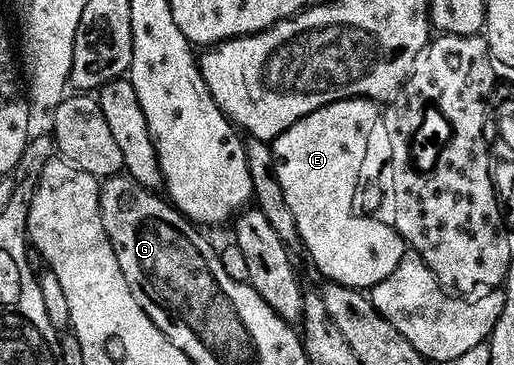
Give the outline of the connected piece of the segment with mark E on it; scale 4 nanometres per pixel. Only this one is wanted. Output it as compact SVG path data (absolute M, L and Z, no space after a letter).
M354 97L352 101L336 101L333 105L325 105L319 111L315 111L311 115L307 115L299 123L295 123L283 135L279 135L276 141L272 142L273 154L275 155L275 167L279 175L279 183L283 187L283 195L287 195L287 207L291 207L291 215L295 215L295 223L299 227L299 235L304 252L309 252L311 260L317 264L317 269L323 276L335 285L346 285L352 289L362 291L372 291L379 283L383 283L383 279L387 279L387 275L391 275L391 271L395 271L395 267L399 267L399 263L403 259L403 255L407 251L405 240L399 236L396 228L392 224L384 225L381 221L376 221L373 217L364 217L363 214L357 213L357 184L361 181L361 168L366 168L367 162L371 157L371 146L373 143L373 132L375 131L375 123L382 120L383 113L379 108L378 102L368 100L364 97Z

